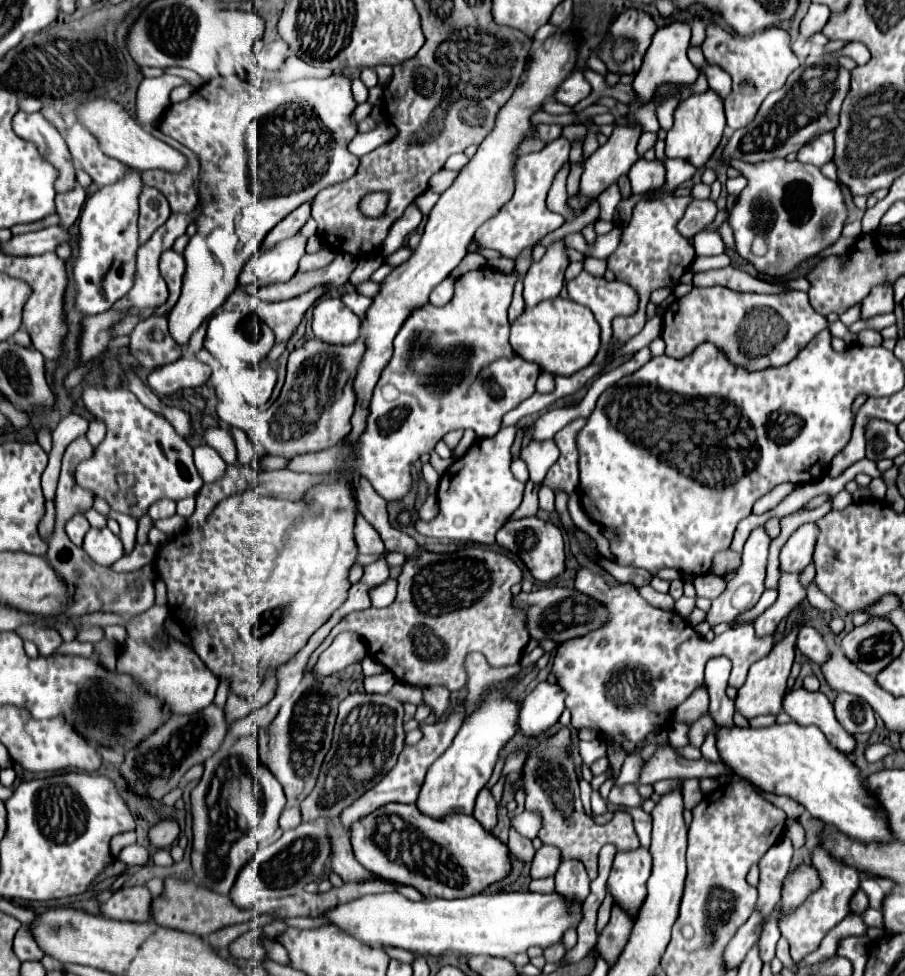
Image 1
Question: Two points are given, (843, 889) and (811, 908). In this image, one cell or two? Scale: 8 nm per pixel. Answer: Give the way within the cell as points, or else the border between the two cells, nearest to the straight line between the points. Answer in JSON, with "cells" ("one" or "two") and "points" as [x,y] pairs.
{"cells":"one","points":[[831,892],[824,892]]}

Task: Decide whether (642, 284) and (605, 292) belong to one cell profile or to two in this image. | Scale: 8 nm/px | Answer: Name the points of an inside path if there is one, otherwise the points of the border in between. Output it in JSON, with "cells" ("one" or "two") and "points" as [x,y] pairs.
{"cells":"two","points":[[613,337],[612,321],[616,317],[634,315],[638,311],[639,301],[638,294],[629,285],[616,280]]}

